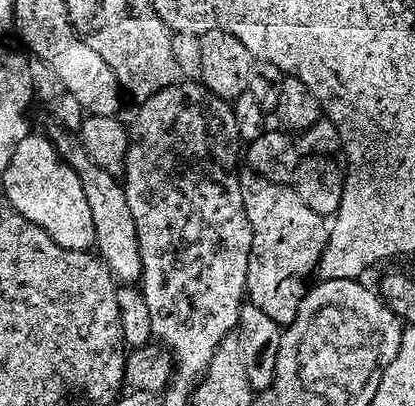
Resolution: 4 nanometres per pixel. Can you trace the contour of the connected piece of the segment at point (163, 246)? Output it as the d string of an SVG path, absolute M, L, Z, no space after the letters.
M180 82L162 88L148 100L138 105L139 113L135 116L135 125L130 125L129 131L133 137L127 151L127 164L121 173L121 183L125 190L125 198L129 202L129 211L133 214L133 223L137 225L137 242L141 250L143 274L141 291L145 298L145 306L149 306L149 322L151 335L162 347L166 348L174 358L174 371L183 378L196 381L199 375L206 371L215 348L223 337L228 335L238 325L239 312L245 303L247 290L247 267L249 266L249 250L251 249L251 227L243 209L243 195L239 185L241 171L241 137L239 135L240 121L234 107L228 101L222 100L213 90L209 90L202 82Z

